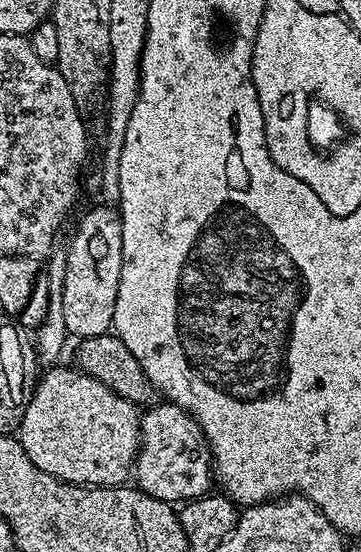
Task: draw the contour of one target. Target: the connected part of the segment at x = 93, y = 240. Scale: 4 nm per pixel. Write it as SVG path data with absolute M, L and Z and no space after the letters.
M96 204L84 215L66 246L65 283L62 287L62 318L68 334L75 339L99 336L112 328L121 279L123 240L118 208Z

